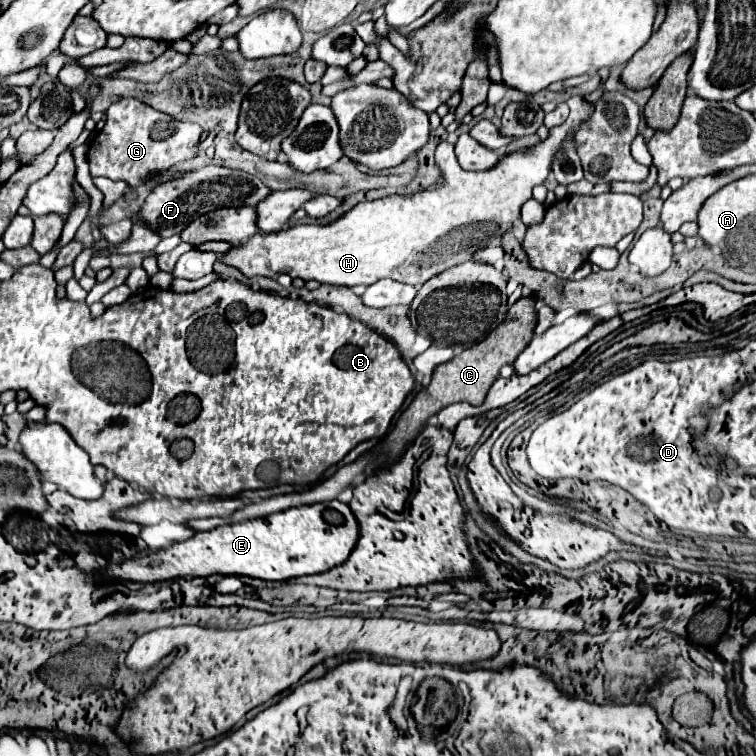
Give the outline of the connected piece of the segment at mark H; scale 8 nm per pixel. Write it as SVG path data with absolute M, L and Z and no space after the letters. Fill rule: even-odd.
M570 96L566 100L570 109L568 120L550 130L548 140L536 144L534 148L526 152L516 152L512 156L506 156L498 162L496 168L484 170L484 172L466 172L460 168L454 145L458 136L450 133L448 137L436 147L436 164L442 170L442 182L438 182L434 188L428 188L414 196L386 196L374 202L362 202L356 208L352 208L346 216L340 220L328 224L328 226L292 226L288 230L272 232L266 236L254 234L248 238L248 242L240 242L232 246L228 252L222 254L222 262L228 266L238 268L244 276L266 276L276 278L280 274L288 274L292 278L302 280L318 280L322 284L334 284L334 286L370 286L376 280L392 278L396 282L404 282L410 286L422 286L432 276L444 272L450 266L456 266L460 262L470 260L470 256L482 248L482 244L488 238L502 236L506 230L512 228L512 222L520 218L520 208L526 200L532 198L532 188L542 184L550 172L552 158L562 144L564 136L574 136L576 128L592 114L592 104L584 102L582 96Z

